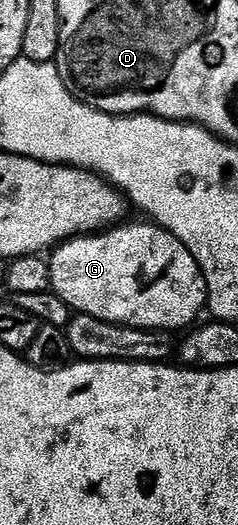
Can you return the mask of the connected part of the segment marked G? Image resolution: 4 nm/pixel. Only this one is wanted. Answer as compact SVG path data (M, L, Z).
M123 222L89 236L76 236L53 249L48 256L52 270L51 289L60 298L64 298L66 305L75 313L100 318L104 322L123 324L125 328L146 328L149 332L178 334L181 328L189 329L208 304L206 279L196 258L192 258L180 238L157 224L130 223Z

